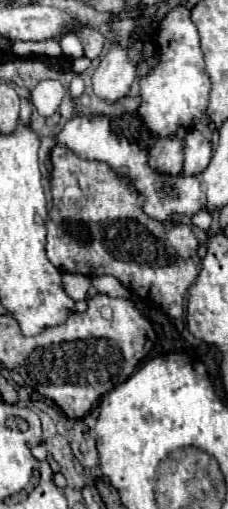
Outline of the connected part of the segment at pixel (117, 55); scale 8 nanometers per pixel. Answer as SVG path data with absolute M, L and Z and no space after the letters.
M111 41L111 47L93 75L93 91L97 97L117 101L131 91L135 81L135 65L129 59L125 45Z

